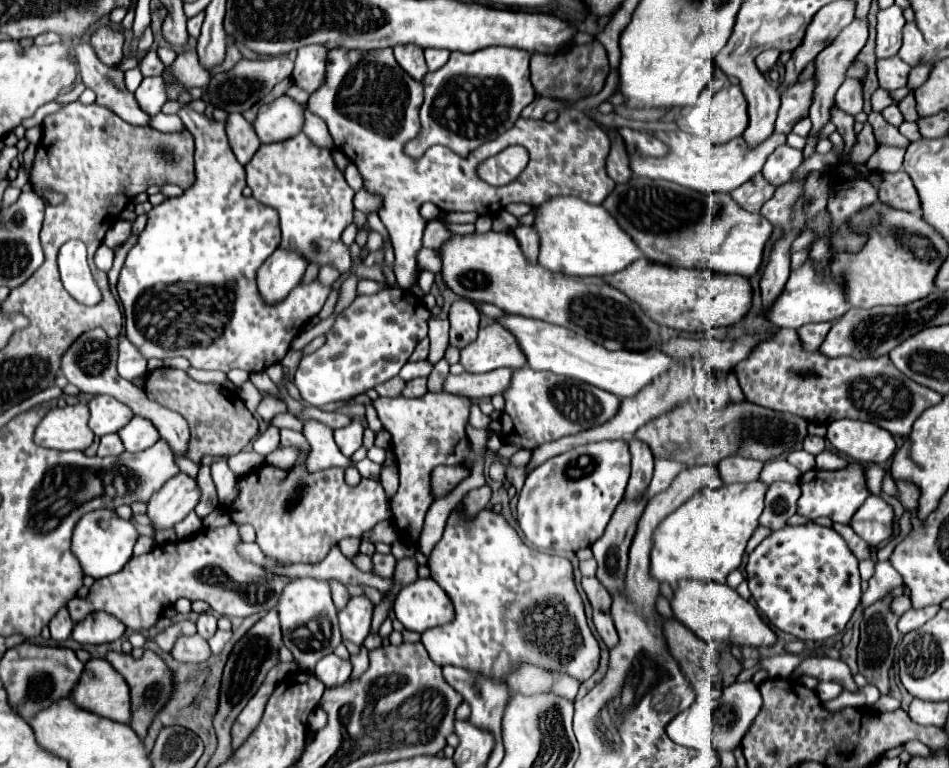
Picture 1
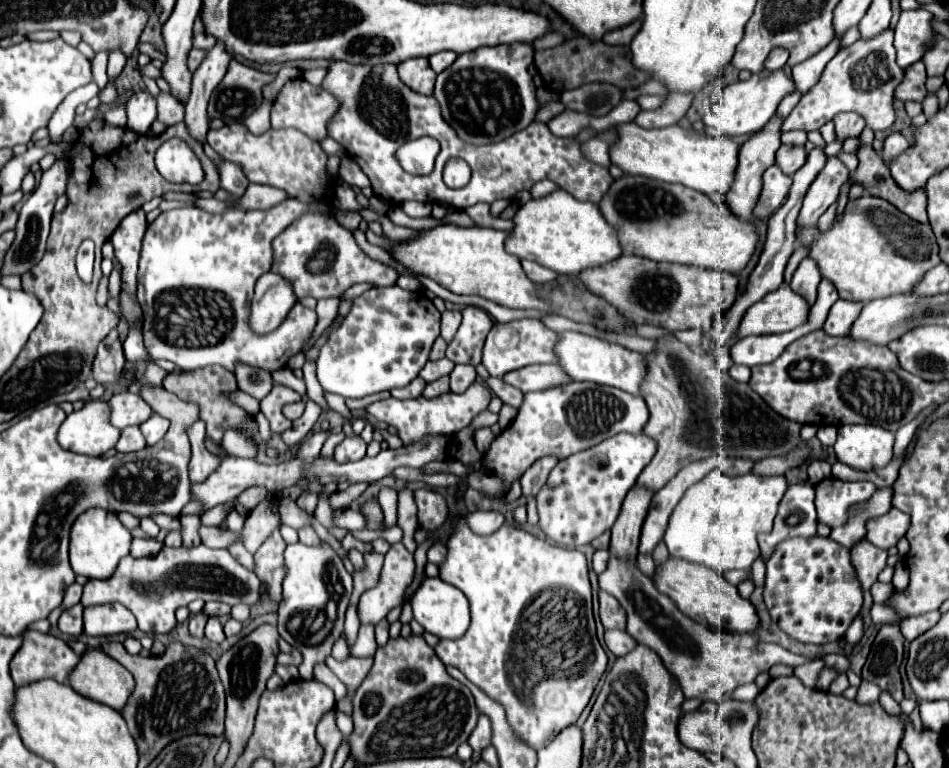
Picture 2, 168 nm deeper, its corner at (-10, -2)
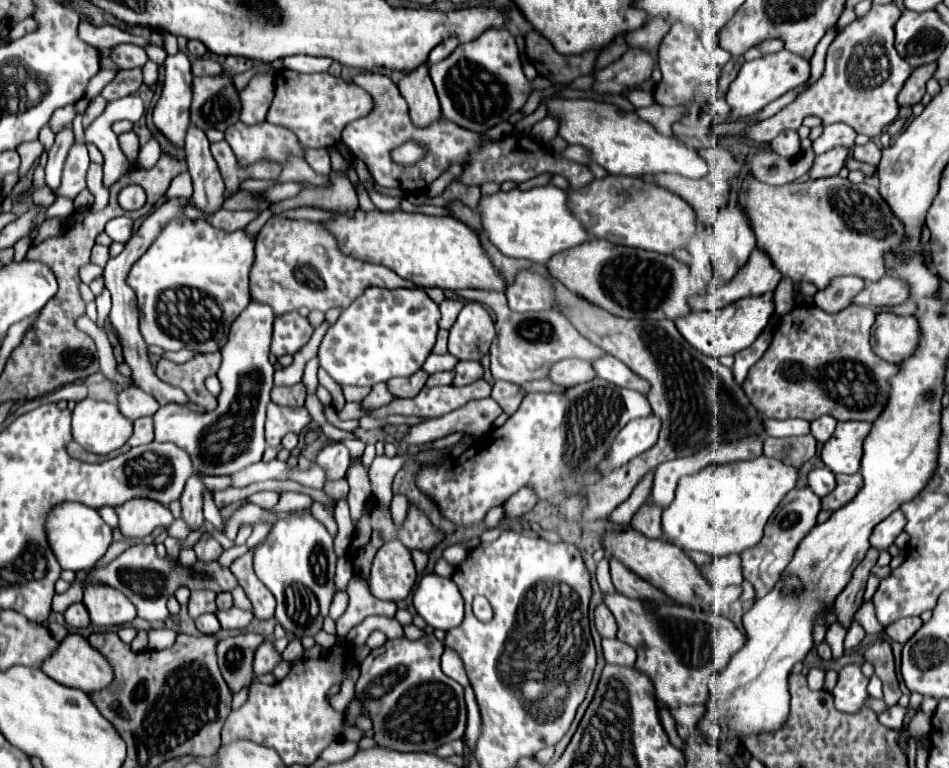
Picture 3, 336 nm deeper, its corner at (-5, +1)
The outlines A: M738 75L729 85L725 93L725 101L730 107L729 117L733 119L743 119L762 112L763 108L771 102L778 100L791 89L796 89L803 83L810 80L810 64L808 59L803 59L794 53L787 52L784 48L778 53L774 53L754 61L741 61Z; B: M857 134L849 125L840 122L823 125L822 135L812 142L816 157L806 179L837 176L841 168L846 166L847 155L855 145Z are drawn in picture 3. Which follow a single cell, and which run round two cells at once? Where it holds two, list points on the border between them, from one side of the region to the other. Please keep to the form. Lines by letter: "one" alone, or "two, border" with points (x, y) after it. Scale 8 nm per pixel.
A: one
B: two, border (849, 149), (835, 146), (816, 155)

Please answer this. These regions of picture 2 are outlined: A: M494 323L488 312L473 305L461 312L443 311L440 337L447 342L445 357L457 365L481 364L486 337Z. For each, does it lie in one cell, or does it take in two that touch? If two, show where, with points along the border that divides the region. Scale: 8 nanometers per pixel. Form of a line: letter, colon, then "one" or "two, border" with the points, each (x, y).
A: two, border (461, 312), (460, 323), (452, 339), (447, 343)

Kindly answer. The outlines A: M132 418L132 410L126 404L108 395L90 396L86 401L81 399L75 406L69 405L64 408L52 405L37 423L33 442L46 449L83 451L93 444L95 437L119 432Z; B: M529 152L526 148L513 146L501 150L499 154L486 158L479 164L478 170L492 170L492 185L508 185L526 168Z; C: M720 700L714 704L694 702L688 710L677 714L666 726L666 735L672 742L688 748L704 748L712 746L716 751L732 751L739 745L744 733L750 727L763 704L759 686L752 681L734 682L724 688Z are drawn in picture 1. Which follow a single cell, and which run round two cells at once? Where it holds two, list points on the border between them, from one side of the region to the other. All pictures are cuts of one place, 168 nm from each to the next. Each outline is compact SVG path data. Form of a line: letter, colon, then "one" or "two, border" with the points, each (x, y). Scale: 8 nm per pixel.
A: two, border (86, 401), (88, 408), (87, 425), (95, 436)
B: one
C: one

